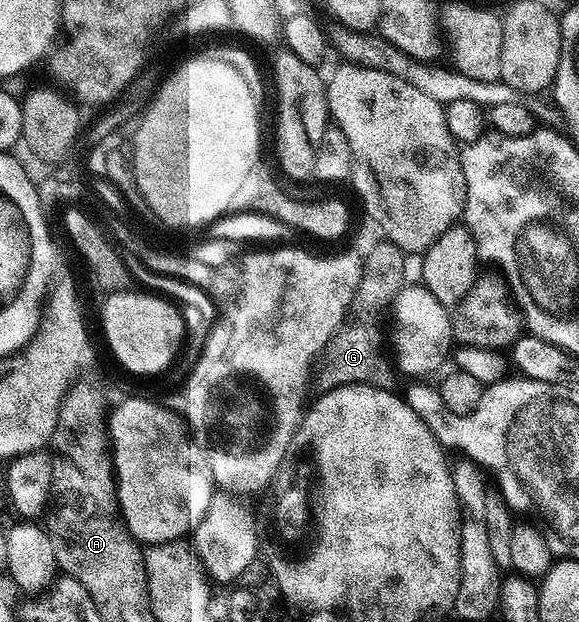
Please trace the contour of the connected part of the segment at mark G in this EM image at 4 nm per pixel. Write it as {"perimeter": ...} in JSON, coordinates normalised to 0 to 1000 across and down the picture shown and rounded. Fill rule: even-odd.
{"perimeter":[[[658,384],[653,394],[639,397],[637,408],[629,408],[620,461],[613,468],[610,486],[603,490],[601,514],[568,547],[544,593],[544,619],[549,619],[554,632],[594,619],[639,619],[656,625],[679,625],[684,621],[687,601],[668,568],[665,576],[665,568],[658,563],[658,502],[663,497],[667,502],[677,492],[686,471],[701,457],[701,415],[699,402],[670,384]]]}

